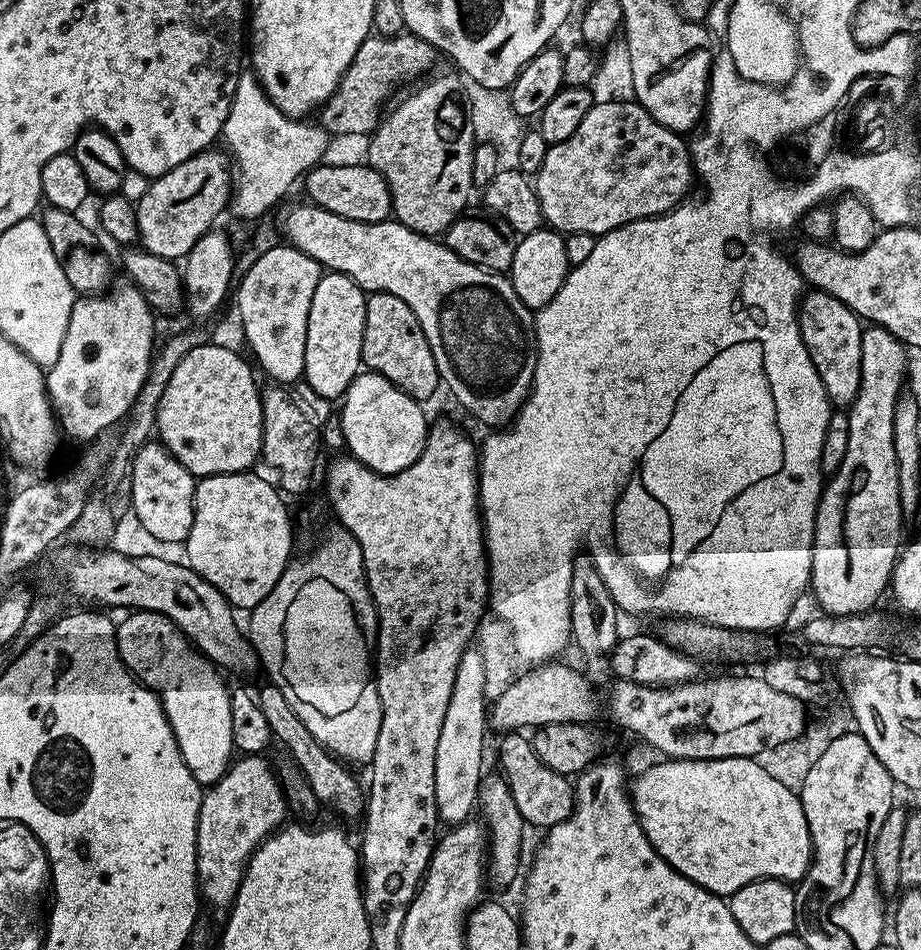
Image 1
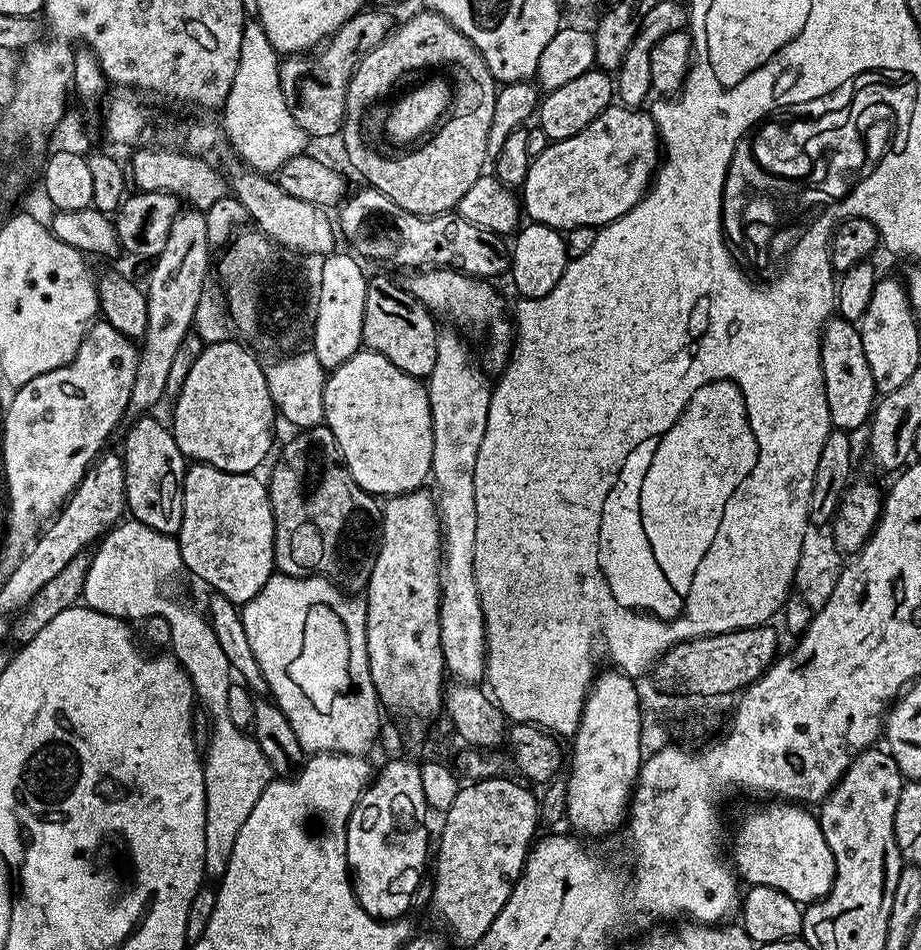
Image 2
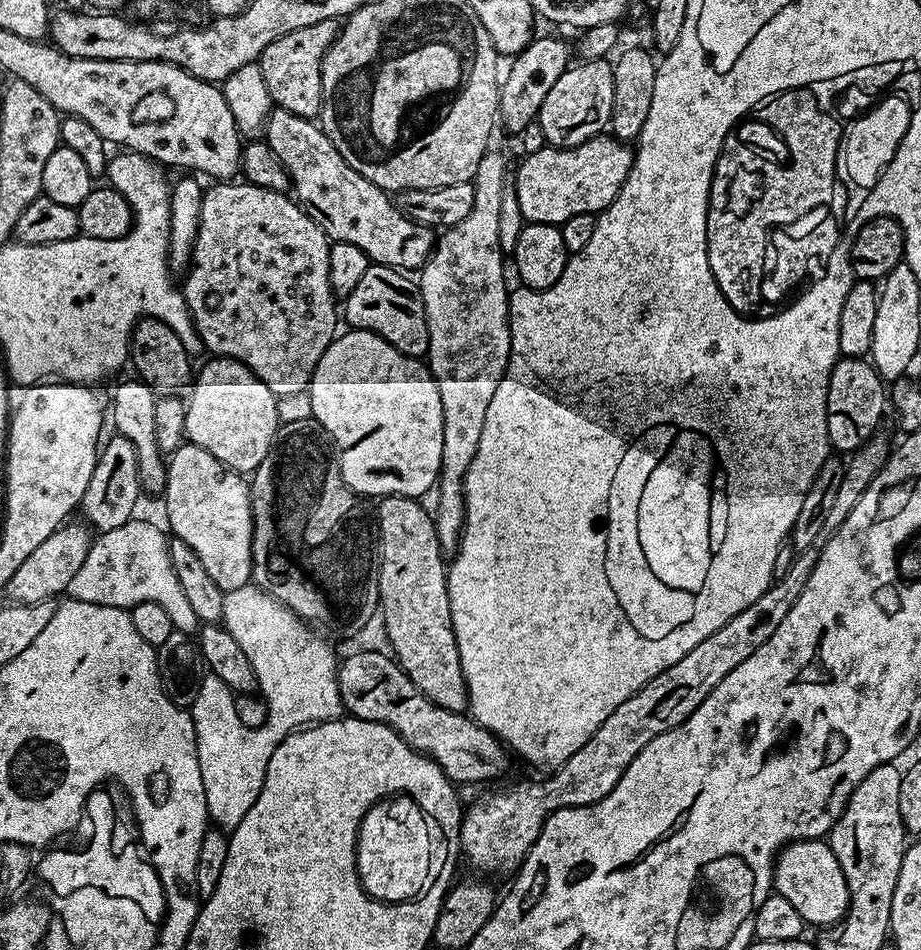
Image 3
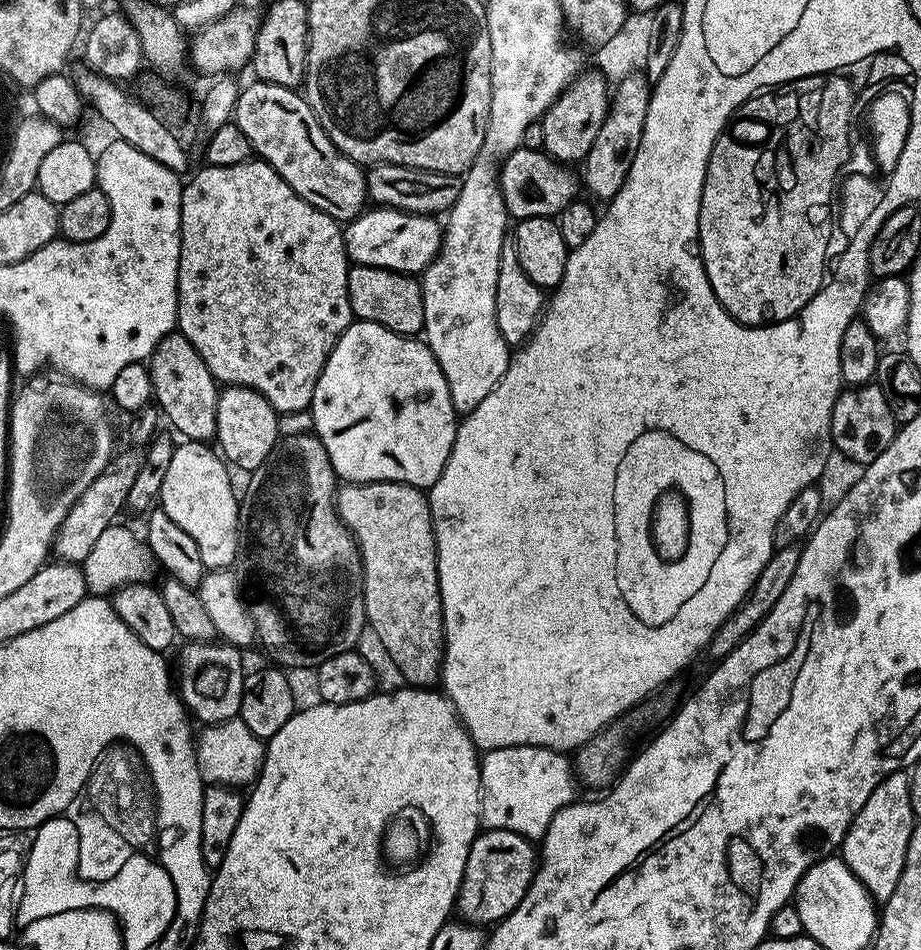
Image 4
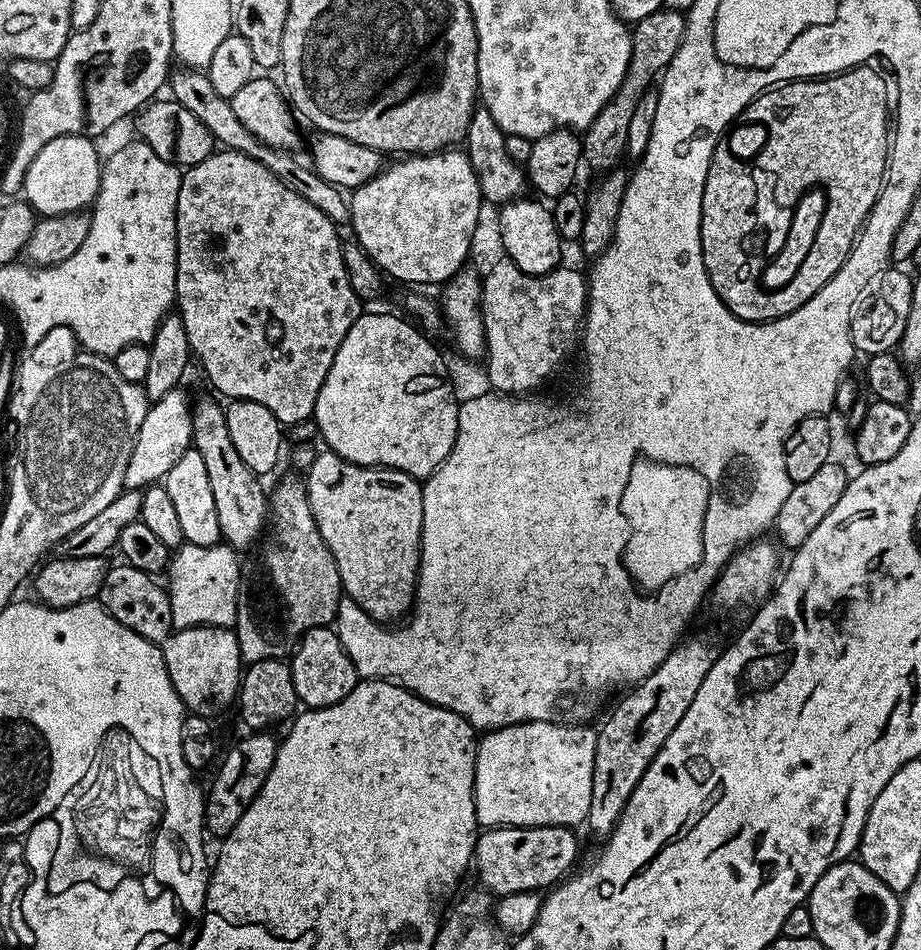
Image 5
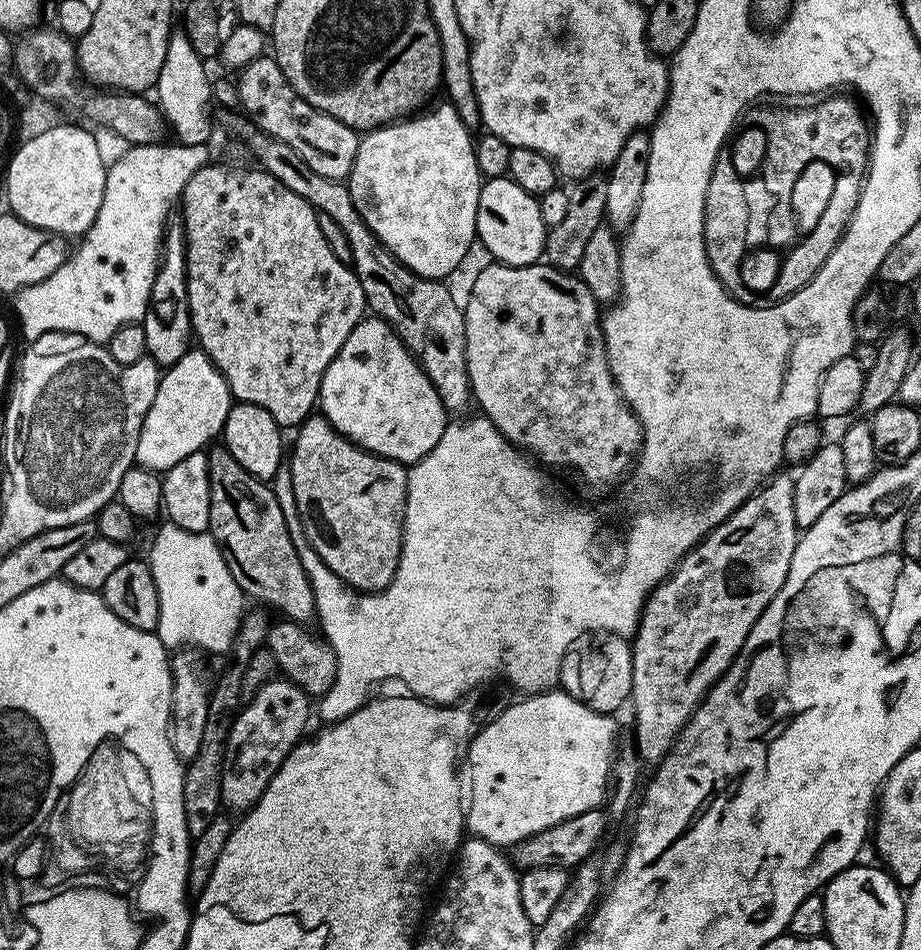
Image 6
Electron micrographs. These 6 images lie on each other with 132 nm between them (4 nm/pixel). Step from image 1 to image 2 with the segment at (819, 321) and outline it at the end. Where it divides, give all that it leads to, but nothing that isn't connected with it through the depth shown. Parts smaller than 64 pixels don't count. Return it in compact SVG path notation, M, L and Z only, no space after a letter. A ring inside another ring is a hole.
M832 318L824 325L820 333L820 361L831 427L849 434L855 433L855 428L863 429L869 423L878 391L862 348L859 327L853 321Z

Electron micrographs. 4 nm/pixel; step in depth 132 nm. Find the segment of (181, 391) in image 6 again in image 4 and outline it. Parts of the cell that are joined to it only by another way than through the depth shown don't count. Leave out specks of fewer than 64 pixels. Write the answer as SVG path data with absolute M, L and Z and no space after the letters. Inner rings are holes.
M136 450L132 451L134 452L117 451L113 455L112 461L106 466L106 470L102 470L102 474L98 474L98 478L94 478L94 482L90 482L90 486L86 486L86 494L82 494L82 498L78 498L78 502L62 522L54 545L55 555L60 555L57 557L61 561L83 562L86 554L90 554L91 548L94 547L94 542L98 542L102 530L106 530L114 523L119 517L116 515L120 511L125 511L130 486L134 486L134 478L138 478L142 461L141 453Z

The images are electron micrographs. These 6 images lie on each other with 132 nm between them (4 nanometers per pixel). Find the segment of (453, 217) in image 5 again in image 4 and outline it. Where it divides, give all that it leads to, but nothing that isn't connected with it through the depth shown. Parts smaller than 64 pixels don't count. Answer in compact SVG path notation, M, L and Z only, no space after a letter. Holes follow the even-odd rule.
M369 207L342 228L344 248L353 265L423 273L440 252L442 224L436 216L419 216L397 208Z

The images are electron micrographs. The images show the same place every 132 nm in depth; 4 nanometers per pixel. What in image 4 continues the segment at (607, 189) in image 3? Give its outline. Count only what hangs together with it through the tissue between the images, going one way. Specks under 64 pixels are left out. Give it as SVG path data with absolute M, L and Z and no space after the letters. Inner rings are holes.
M523 146L514 149L500 165L499 180L502 198L505 200L505 208L513 221L519 222L526 218L542 218L543 216L557 217L560 211L572 200L577 199L576 184L578 188L578 176L571 167L552 159L547 152L539 148L525 148Z

